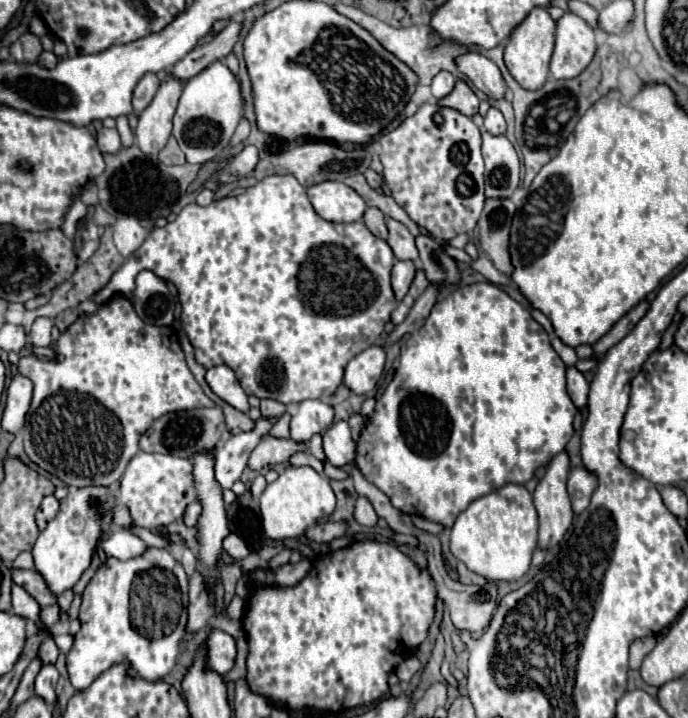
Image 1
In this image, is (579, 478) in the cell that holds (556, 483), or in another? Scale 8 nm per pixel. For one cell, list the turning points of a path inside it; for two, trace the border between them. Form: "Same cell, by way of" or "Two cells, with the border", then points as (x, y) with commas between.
Two cells, with the border (571, 467), (571, 472), (569, 473), (567, 481), (567, 491), (571, 500), (573, 513), (576, 516)

